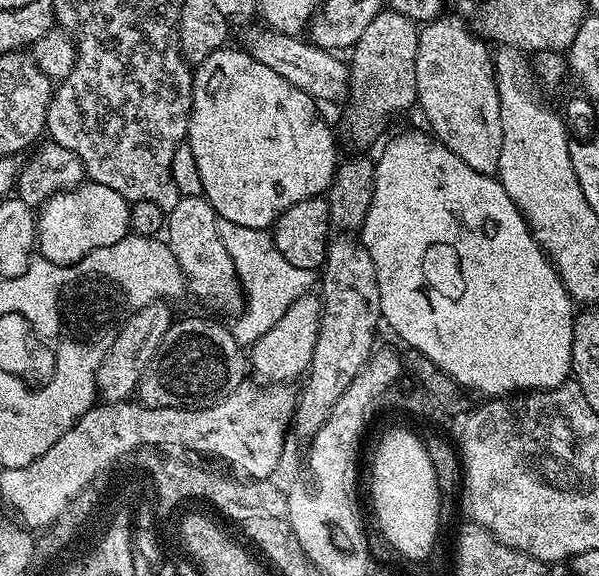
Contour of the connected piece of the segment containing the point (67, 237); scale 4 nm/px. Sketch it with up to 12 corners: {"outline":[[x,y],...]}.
{"outline":[[91,182],[38,208],[39,255],[77,264],[129,235],[129,201]]}

